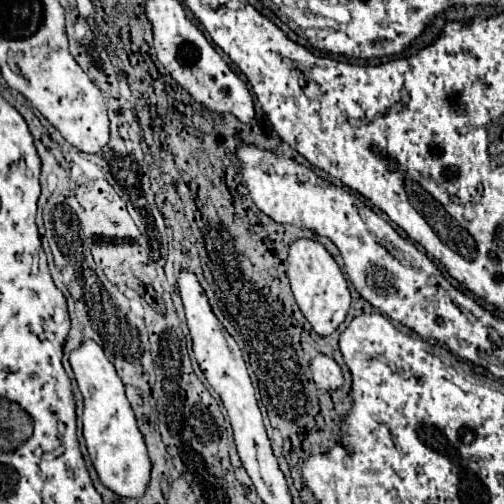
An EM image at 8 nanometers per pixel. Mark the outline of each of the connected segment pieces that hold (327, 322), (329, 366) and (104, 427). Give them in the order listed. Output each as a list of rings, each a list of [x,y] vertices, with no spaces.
[[[296,238],[288,250],[288,278],[296,304],[306,316],[306,320],[312,324],[312,328],[322,336],[336,332],[350,310],[352,296],[340,266],[326,250],[326,246],[320,244],[318,240]]]
[[[318,356],[310,362],[310,372],[314,378],[314,386],[324,392],[334,392],[344,386],[344,376],[342,368],[338,366],[336,360],[328,356]]]
[[[86,340],[78,350],[70,354],[70,364],[78,382],[78,388],[84,396],[84,440],[90,454],[90,460],[106,488],[124,498],[140,498],[144,496],[152,462],[146,450],[146,442],[142,432],[138,430],[134,410],[124,394],[124,384],[116,374],[114,364],[106,358],[104,350]]]

